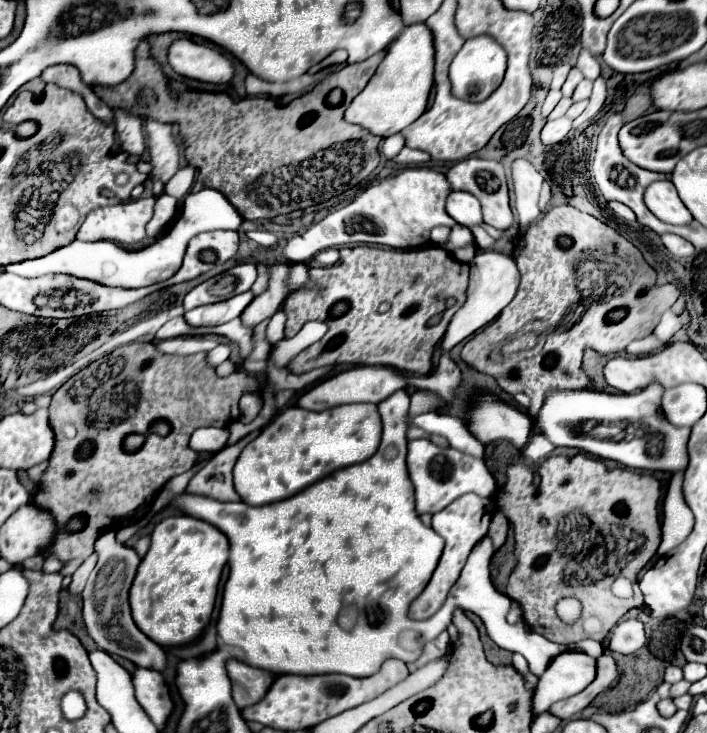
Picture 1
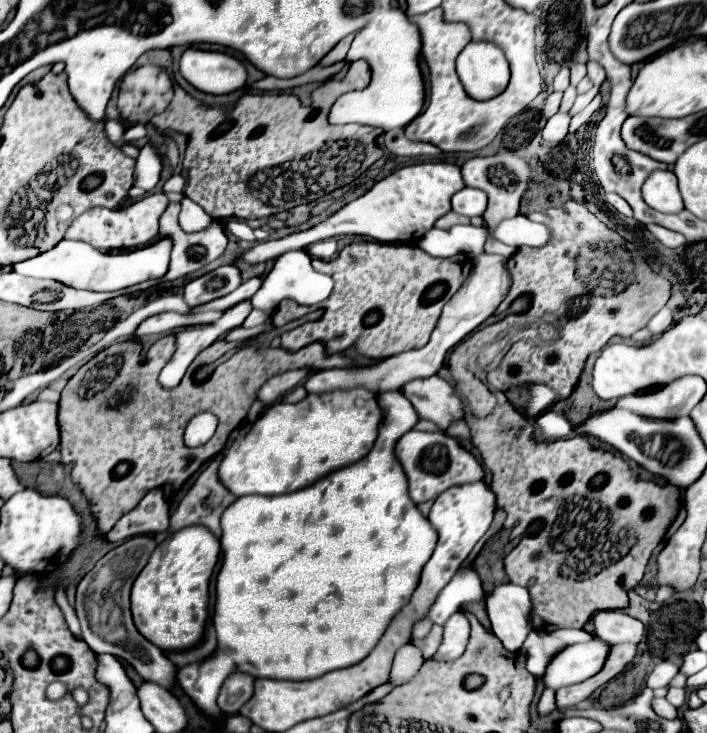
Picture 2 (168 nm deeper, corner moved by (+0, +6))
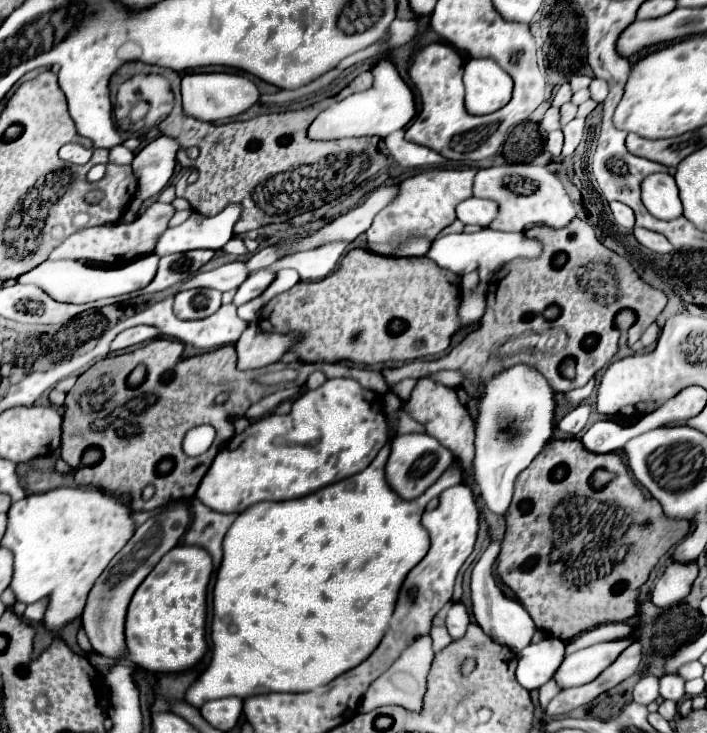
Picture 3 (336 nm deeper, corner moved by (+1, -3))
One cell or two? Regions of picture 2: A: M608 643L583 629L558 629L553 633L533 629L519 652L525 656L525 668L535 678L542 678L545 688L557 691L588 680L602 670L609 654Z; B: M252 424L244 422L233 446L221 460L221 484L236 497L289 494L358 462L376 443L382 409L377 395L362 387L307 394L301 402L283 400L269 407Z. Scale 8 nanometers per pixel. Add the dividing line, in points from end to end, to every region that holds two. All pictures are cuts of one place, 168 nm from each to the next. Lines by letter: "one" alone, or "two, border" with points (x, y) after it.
A: two, border (595, 639), (572, 643), (564, 647), (547, 664), (546, 670), (541, 675), (542, 677)
B: one

